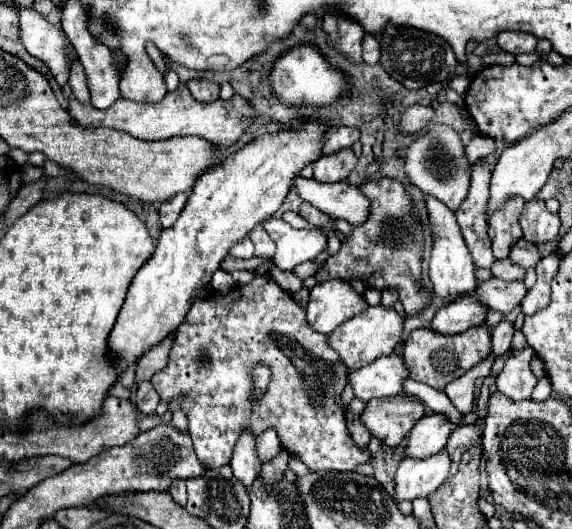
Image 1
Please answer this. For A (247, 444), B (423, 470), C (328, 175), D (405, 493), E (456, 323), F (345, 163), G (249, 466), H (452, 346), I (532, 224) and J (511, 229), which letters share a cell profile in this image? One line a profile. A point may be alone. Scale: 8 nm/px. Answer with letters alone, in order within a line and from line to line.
A G
B D
C F
E
H
I
J

